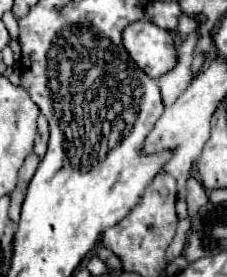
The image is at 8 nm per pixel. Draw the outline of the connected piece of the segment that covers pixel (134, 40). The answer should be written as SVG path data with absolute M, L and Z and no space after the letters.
M143 19L123 29L123 47L149 77L159 77L175 67L177 51L167 29Z

